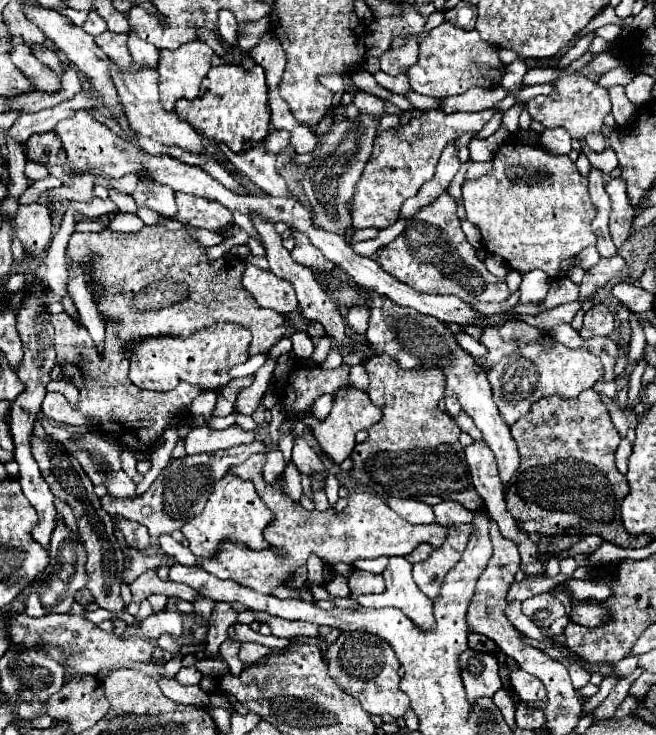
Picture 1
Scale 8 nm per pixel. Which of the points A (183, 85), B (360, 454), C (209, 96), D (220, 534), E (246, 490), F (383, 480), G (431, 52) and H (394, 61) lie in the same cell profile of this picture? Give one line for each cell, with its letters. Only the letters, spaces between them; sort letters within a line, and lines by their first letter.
A
B F
C
D E
G
H

